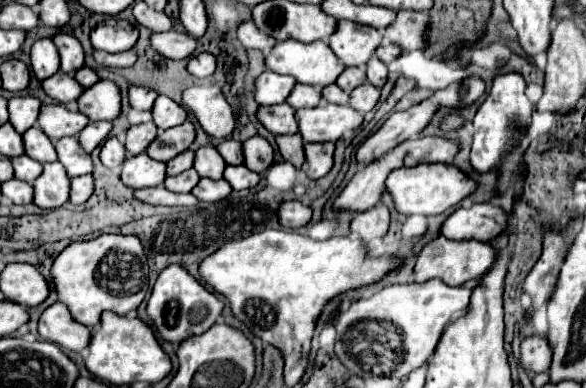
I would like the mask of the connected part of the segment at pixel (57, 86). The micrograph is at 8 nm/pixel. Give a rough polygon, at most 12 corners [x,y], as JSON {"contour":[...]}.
{"contour":[[54,73],[42,89],[58,103],[76,101],[84,87],[68,73]]}

